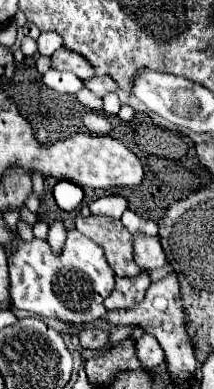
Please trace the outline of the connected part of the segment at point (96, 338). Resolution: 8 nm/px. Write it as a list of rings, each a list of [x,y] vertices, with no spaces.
[[[89,327],[81,331],[79,337],[81,337],[81,347],[85,349],[101,349],[111,341],[111,333],[101,327]]]

